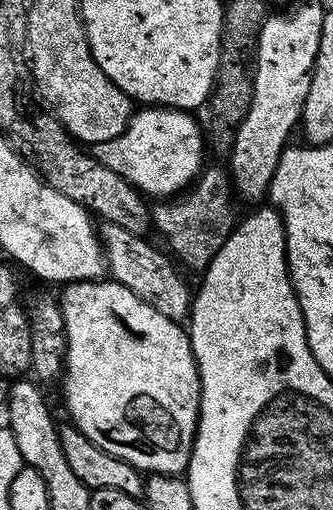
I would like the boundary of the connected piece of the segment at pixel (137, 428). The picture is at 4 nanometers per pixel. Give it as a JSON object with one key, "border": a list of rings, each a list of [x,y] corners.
{"border":[[[112,278],[100,280],[76,280],[73,284],[64,285],[60,293],[59,303],[63,322],[65,323],[65,366],[63,379],[60,381],[61,396],[65,399],[65,408],[69,411],[68,419],[95,446],[107,450],[107,454],[115,454],[115,458],[123,458],[131,466],[135,466],[142,474],[167,474],[175,476],[184,473],[189,466],[193,440],[197,437],[197,419],[201,413],[201,379],[197,373],[197,359],[193,356],[193,347],[189,345],[189,333],[178,321],[167,318],[155,310],[143,298],[131,294],[127,286]]]}

